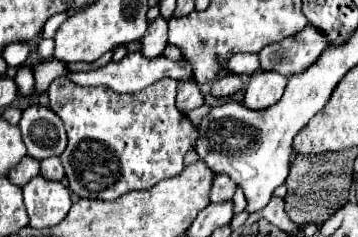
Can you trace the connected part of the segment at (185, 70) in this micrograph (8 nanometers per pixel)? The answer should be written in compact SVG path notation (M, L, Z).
M133 52L133 54L127 54L123 60L119 62L109 62L107 66L103 68L97 68L97 70L89 70L89 72L69 72L67 78L73 82L73 84L79 84L79 86L107 86L119 94L125 94L125 92L141 92L145 86L161 80L161 78L175 78L175 80L193 80L193 74L191 74L191 66L189 62L185 60L179 60L179 62L173 62L169 58L141 58L141 52Z

